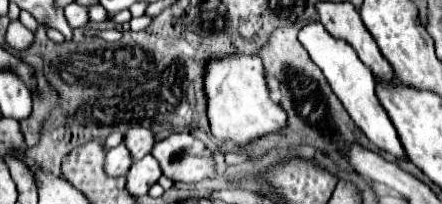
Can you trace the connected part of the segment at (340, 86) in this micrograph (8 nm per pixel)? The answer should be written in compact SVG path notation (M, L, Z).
M310 23L306 25L298 39L302 41L302 45L306 47L310 59L320 67L320 71L324 73L330 89L334 91L334 95L342 101L344 109L348 111L348 115L352 117L352 121L362 129L362 133L382 151L394 155L398 161L402 159L408 159L404 149L402 149L402 143L398 141L398 131L394 129L390 117L386 117L386 111L382 109L378 97L376 97L376 85L374 85L374 77L372 77L372 71L358 59L358 55L354 53L354 49L340 41L340 39L334 39L322 23Z

